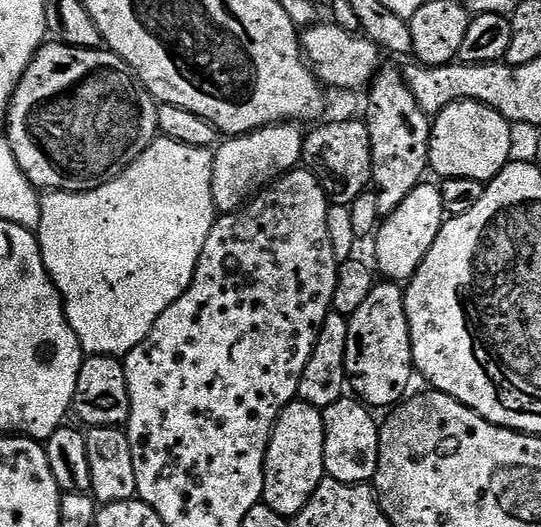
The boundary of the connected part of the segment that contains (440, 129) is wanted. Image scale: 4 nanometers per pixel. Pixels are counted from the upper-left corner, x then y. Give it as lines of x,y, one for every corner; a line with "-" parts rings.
477,101
450,103
432,121
429,170
440,179
461,177
487,183
509,164
510,133
511,124
498,111

